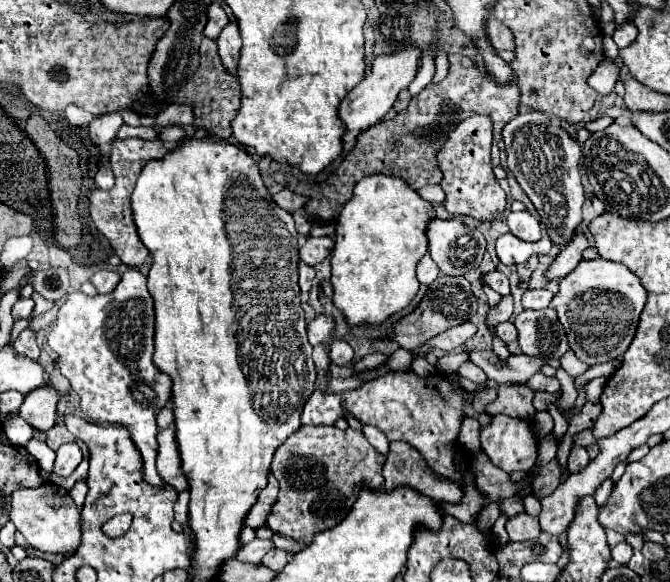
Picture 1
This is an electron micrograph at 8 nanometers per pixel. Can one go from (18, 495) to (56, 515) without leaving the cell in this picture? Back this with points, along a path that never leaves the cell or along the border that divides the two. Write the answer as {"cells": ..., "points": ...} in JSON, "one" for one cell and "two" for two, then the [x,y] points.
{"cells":"one","points":[[37,505]]}

